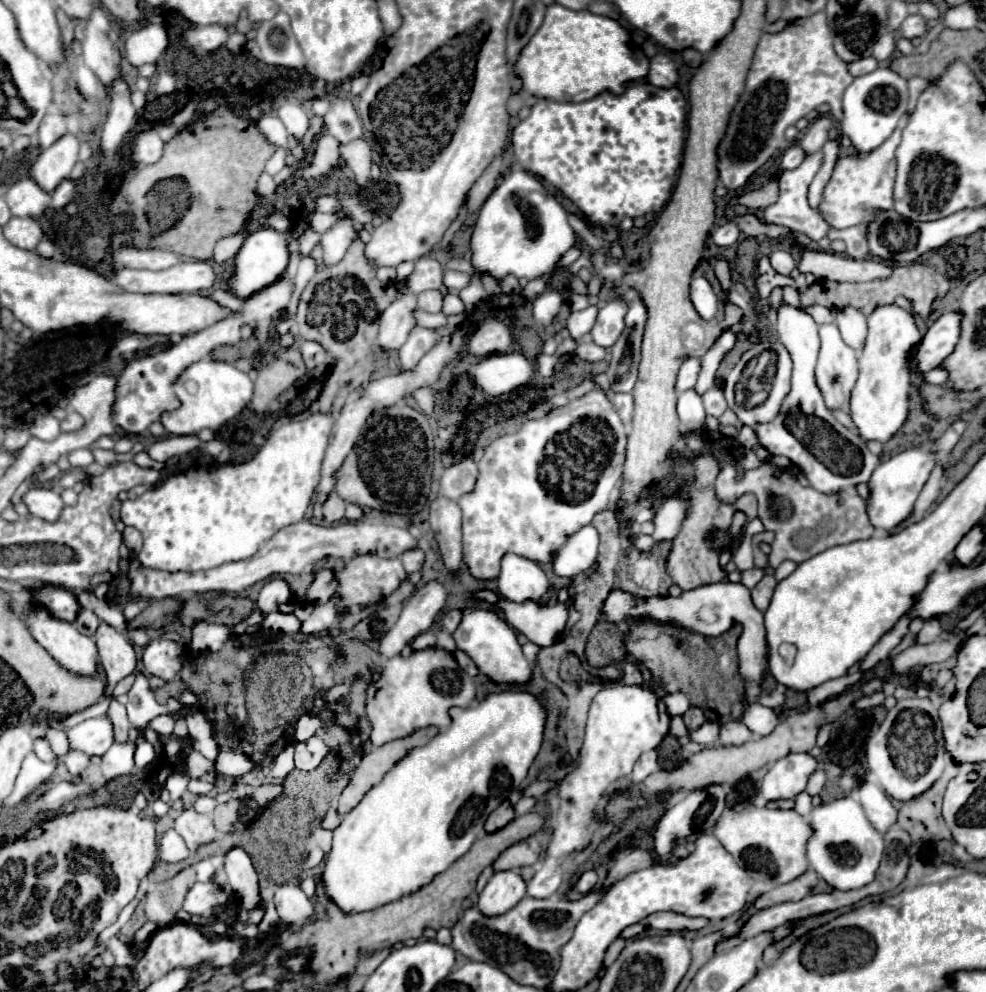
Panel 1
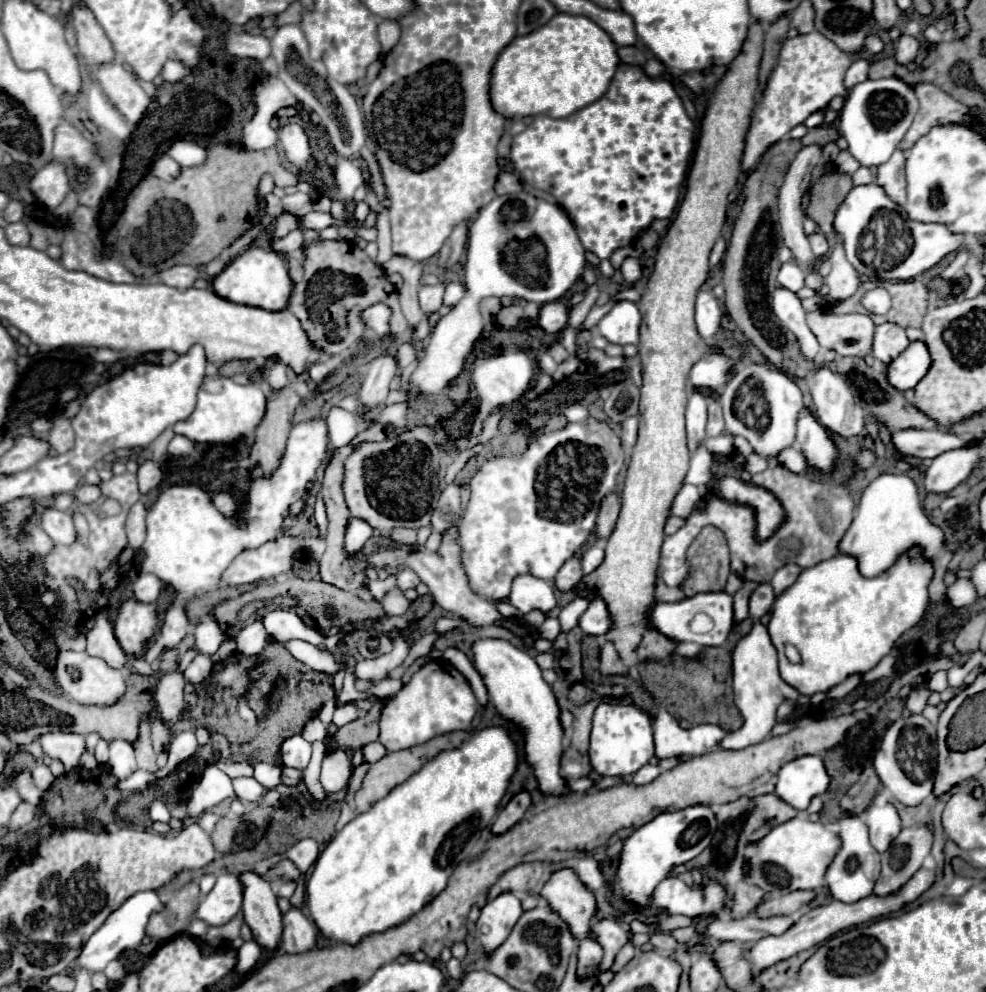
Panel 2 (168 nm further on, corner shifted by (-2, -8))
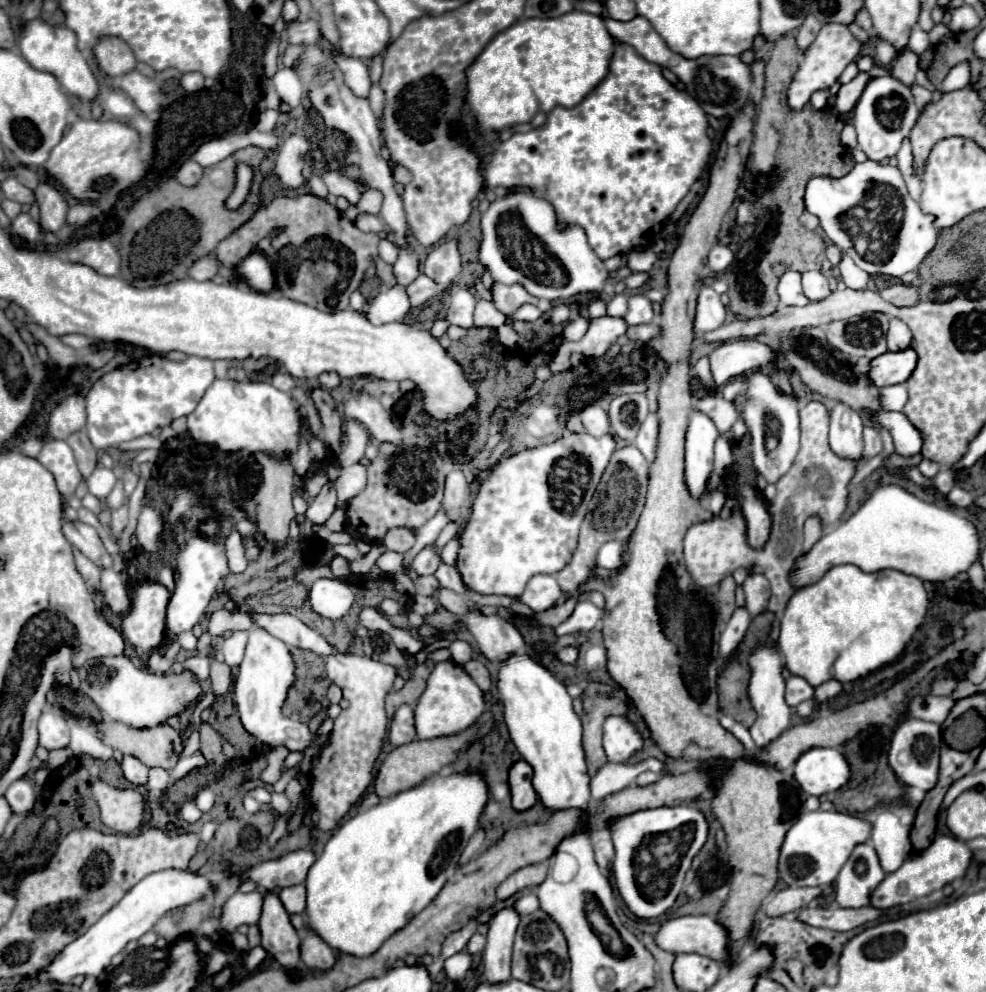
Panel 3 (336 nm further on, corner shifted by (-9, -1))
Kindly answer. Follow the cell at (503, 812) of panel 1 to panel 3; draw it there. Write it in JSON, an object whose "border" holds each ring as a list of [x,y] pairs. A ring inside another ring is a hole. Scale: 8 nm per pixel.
{"border":[[[518,759],[510,765],[508,785],[512,795],[512,807],[516,811],[526,811],[538,801],[536,791],[532,787],[532,767],[524,759]]]}

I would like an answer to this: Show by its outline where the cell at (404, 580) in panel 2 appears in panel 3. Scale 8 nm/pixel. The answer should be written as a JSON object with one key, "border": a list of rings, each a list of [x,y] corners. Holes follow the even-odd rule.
{"border":[[[434,545],[424,547],[424,549],[414,557],[414,563],[412,563],[412,567],[414,567],[414,571],[416,571],[418,575],[432,575],[432,573],[438,569],[438,565],[440,565],[440,557],[438,557],[438,551],[436,551]]]}

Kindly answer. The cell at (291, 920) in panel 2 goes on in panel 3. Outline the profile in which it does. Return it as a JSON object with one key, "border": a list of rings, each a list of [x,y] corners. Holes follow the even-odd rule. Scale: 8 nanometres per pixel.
{"border":[[[312,931],[306,933],[300,945],[302,969],[332,969],[332,961],[336,961],[336,953]]]}

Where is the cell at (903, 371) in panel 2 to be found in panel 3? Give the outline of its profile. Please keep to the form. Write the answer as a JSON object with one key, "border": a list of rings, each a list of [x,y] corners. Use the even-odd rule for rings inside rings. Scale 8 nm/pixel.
{"border":[[[904,349],[898,353],[884,353],[870,361],[868,381],[876,387],[904,383],[916,367],[916,353],[912,349]]]}

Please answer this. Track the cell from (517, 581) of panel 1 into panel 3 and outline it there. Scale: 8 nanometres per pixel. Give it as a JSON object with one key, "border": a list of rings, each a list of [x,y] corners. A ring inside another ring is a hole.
{"border":[[[536,575],[528,581],[520,601],[532,611],[546,611],[560,599],[560,595],[562,589],[552,575]]]}

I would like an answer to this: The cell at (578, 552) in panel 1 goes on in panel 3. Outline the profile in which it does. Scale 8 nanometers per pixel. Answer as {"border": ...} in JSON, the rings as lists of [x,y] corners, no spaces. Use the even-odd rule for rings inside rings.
{"border":[[[608,541],[600,551],[598,551],[598,567],[604,569],[620,569],[620,565],[624,565],[622,559],[624,553],[624,543],[622,541]]]}

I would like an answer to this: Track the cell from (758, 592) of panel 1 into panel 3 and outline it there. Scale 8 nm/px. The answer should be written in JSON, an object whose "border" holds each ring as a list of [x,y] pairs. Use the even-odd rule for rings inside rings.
{"border":[[[750,573],[742,583],[742,589],[746,593],[746,609],[752,617],[766,611],[768,599],[770,599],[770,583],[764,575]]]}

